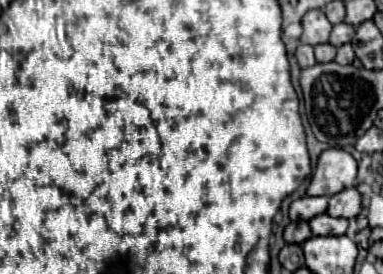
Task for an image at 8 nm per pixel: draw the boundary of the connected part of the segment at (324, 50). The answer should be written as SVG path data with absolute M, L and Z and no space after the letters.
M318 44L318 46L314 46L318 62L332 62L334 56L336 56L336 50L338 48L332 46L332 44Z

